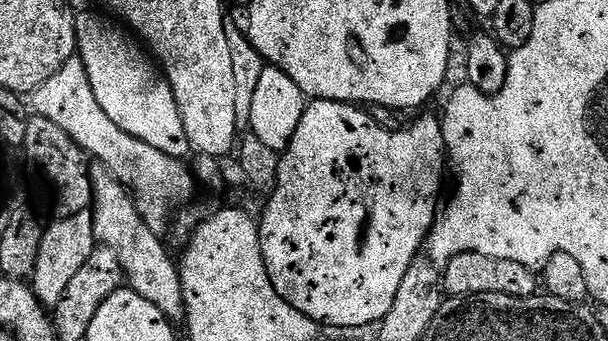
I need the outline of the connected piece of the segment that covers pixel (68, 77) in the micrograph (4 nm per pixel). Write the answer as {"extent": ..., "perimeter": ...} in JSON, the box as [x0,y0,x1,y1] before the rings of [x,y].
{"extent":[30,58,198,237],"perimeter":[[[80,58],[66,61],[54,77],[31,93],[30,100],[35,114],[66,129],[66,133],[70,133],[76,144],[97,164],[111,169],[114,177],[118,177],[118,181],[132,192],[146,225],[150,225],[154,234],[161,237],[169,234],[174,216],[193,202],[192,194],[198,189],[196,176],[187,162],[146,145],[146,141],[138,137],[130,137],[130,133],[118,129],[118,125],[106,117],[102,105],[98,105],[98,97],[94,97],[86,65]]]}

